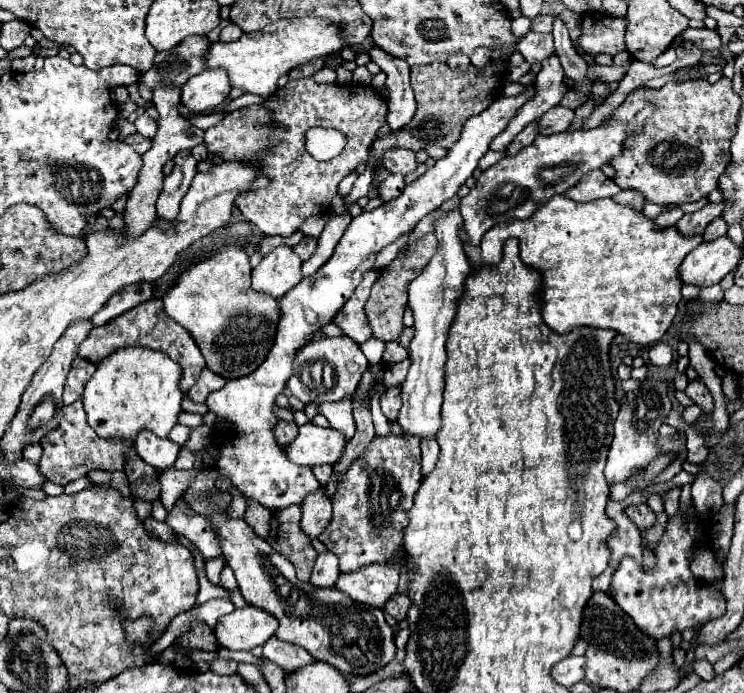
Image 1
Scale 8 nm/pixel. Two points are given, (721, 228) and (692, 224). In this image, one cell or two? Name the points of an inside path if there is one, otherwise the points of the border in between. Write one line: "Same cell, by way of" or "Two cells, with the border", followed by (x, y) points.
Two cells, with the border (702, 235), (704, 233), (704, 230), (707, 228), (707, 225), (711, 223), (713, 219), (722, 216)

